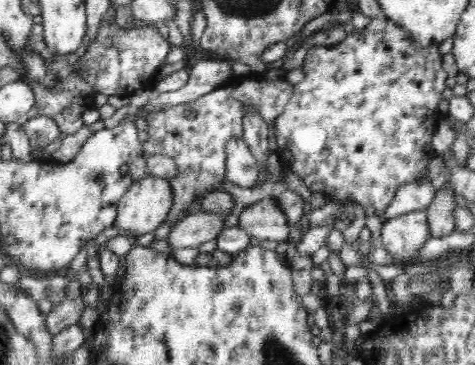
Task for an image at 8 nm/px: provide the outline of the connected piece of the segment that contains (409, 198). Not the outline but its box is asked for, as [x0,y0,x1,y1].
[379,174,439,223]

